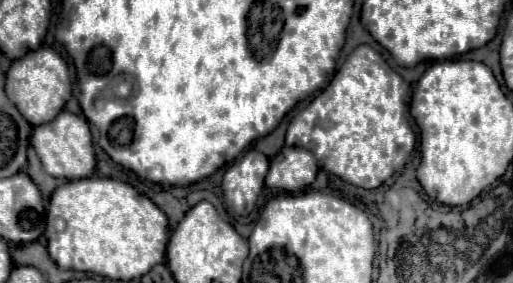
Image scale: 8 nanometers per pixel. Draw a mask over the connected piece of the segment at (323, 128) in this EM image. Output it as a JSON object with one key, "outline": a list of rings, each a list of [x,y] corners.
{"outline":[[[369,45],[349,53],[331,83],[305,107],[287,129],[289,147],[309,149],[319,167],[363,189],[375,189],[399,171],[415,147],[409,125],[410,88]]]}

